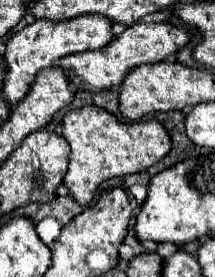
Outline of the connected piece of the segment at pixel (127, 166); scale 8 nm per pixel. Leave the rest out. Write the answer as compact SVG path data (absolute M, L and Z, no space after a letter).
M95 105L69 111L63 117L61 125L63 125L61 135L71 145L69 169L65 173L63 185L69 189L71 197L79 205L89 205L95 189L105 179L145 171L153 163L163 159L171 149L171 139L159 121L147 119L147 121L121 123L115 115Z

